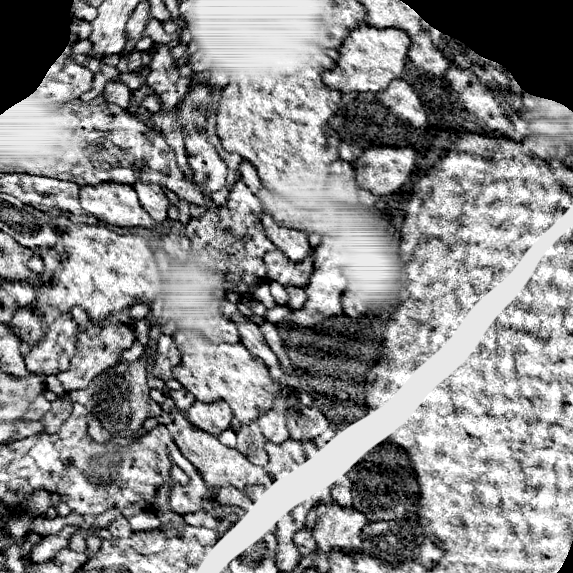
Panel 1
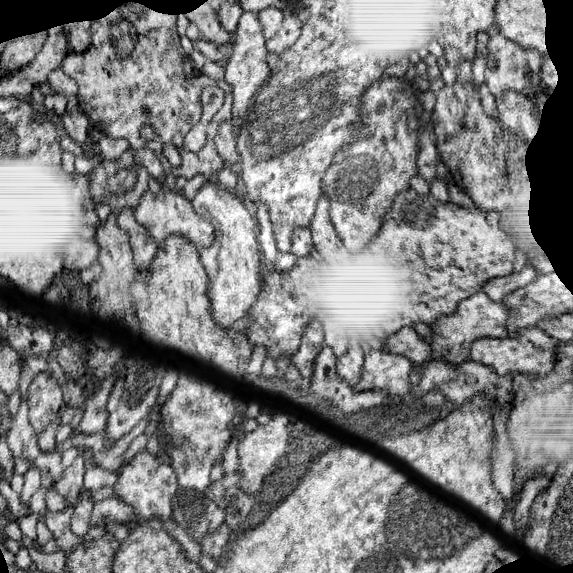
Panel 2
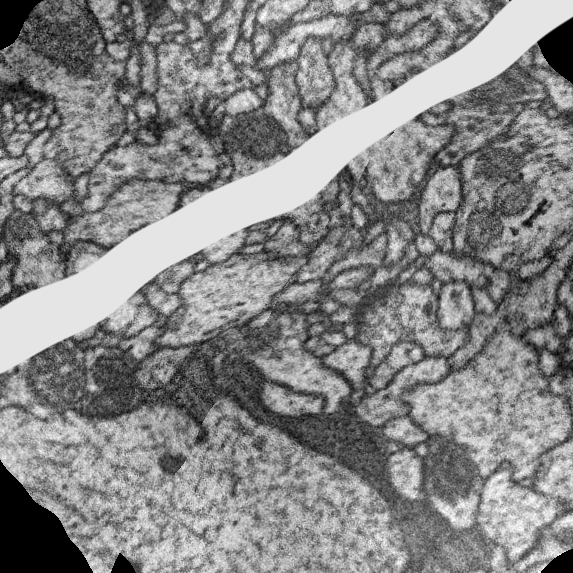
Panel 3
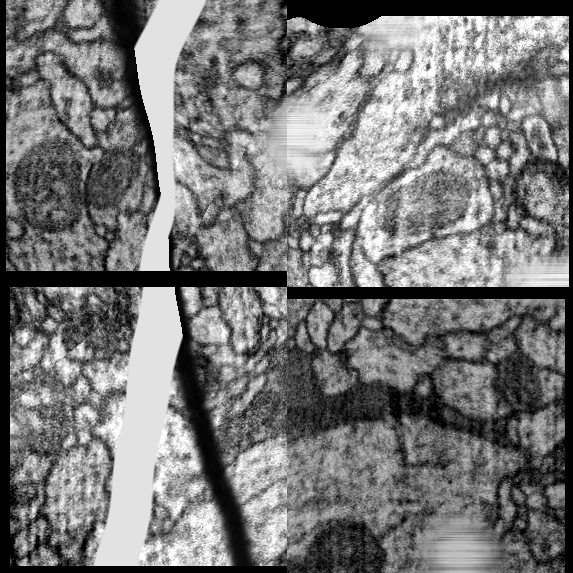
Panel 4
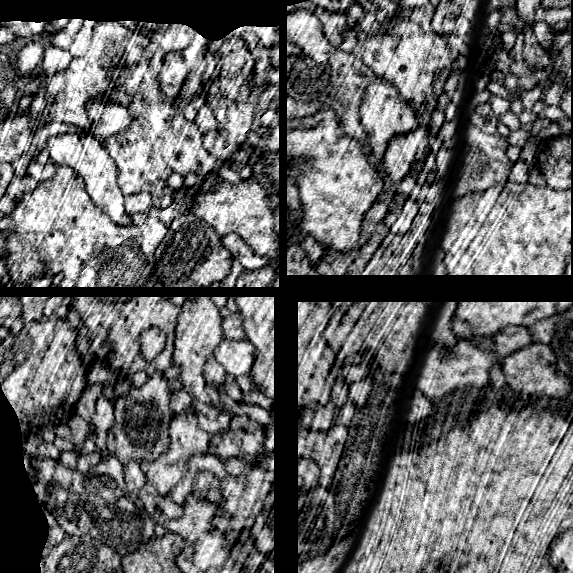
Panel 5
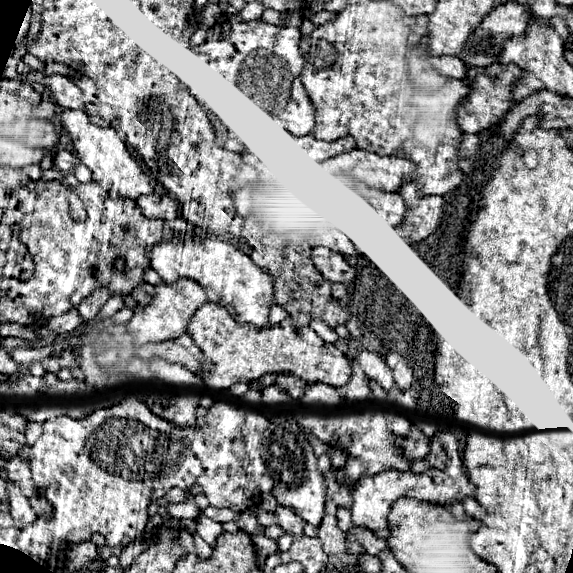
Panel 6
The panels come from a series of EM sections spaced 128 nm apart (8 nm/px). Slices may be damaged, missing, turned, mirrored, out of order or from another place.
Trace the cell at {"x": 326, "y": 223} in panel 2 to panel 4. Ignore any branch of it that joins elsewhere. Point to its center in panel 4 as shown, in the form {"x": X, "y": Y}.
{"x": 365, "y": 273}

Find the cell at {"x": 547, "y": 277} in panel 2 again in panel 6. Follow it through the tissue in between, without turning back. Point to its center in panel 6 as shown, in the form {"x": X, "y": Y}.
{"x": 460, "y": 12}

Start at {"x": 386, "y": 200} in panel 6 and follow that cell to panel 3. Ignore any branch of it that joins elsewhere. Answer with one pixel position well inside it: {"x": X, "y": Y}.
{"x": 401, "y": 355}

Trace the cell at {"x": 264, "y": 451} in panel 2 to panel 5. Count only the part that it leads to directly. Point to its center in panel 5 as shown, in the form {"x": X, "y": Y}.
{"x": 243, "y": 494}

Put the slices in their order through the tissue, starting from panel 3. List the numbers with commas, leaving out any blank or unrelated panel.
3, 1, 5, 4, 6, 2

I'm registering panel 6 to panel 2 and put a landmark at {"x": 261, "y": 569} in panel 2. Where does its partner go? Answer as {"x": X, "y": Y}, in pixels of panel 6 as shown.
{"x": 507, "y": 457}

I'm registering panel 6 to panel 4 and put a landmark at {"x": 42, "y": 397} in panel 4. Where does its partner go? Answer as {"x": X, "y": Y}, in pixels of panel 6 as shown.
{"x": 345, "y": 565}

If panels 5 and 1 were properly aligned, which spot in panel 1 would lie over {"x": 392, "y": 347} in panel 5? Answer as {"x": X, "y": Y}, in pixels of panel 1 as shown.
{"x": 251, "y": 293}

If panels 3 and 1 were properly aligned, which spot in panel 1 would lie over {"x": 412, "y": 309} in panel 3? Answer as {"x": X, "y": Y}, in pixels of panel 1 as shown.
{"x": 228, "y": 225}

